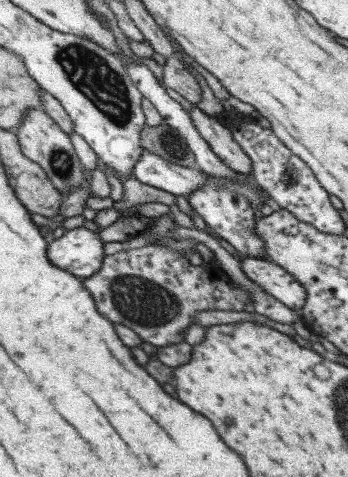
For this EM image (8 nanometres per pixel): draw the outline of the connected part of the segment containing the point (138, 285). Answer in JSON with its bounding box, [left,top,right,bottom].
[81,244,252,346]

